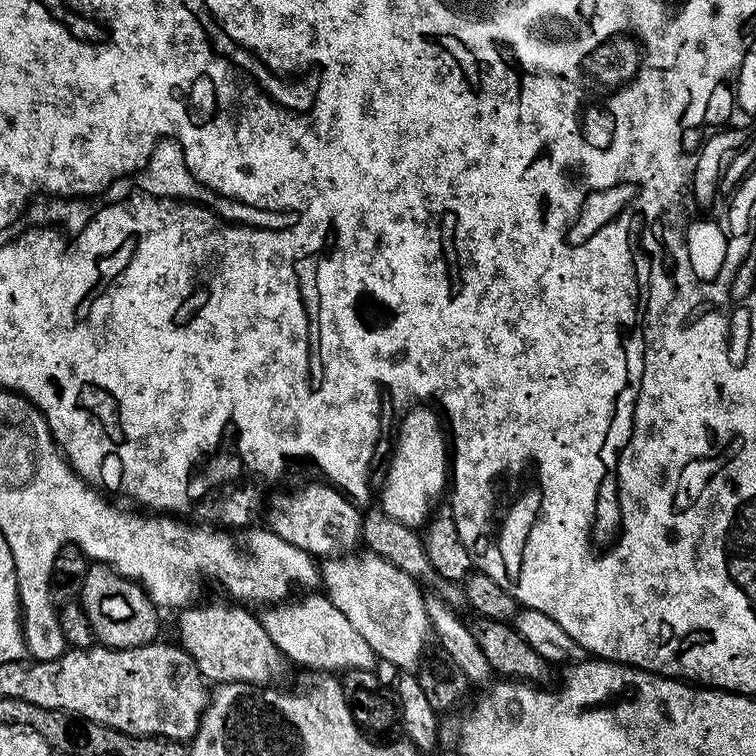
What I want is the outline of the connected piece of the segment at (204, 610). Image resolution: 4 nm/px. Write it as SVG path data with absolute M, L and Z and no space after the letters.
M197 603L185 607L179 613L179 643L188 657L198 665L205 681L237 686L271 685L275 676L283 674L286 658L278 650L278 646L270 642L270 634L266 634L266 630L260 625L259 615L251 616L247 607L227 603Z

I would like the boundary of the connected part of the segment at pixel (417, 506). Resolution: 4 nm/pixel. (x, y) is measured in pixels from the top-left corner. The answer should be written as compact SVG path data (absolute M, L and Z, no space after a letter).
M412 407L416 408L399 417L396 449L388 460L388 473L385 474L384 485L380 488L378 508L390 518L416 530L432 515L437 503L435 500L443 492L445 495L446 485L450 480L450 448L446 443L441 417L431 407Z

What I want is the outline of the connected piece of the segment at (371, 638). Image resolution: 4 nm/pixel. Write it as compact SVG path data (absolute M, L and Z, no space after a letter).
M372 551L364 554L341 554L325 559L322 564L323 591L332 604L346 614L350 626L370 642L380 660L405 670L415 669L421 663L420 655L428 644L428 638L430 640L425 593L420 593L421 585L398 566Z

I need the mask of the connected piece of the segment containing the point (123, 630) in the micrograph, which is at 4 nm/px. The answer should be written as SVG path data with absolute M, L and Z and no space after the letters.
M89 563L78 604L86 618L90 618L97 641L108 648L140 647L159 637L156 635L160 632L161 609L156 607L141 584L127 580L107 564Z

